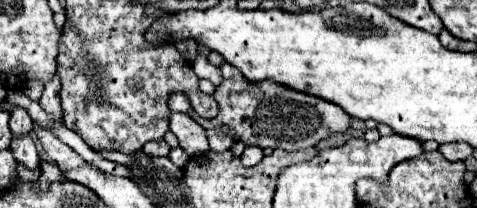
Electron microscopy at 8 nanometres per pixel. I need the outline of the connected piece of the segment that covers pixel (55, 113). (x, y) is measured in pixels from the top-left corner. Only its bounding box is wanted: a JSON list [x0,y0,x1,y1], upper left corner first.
[40,76,62,124]

